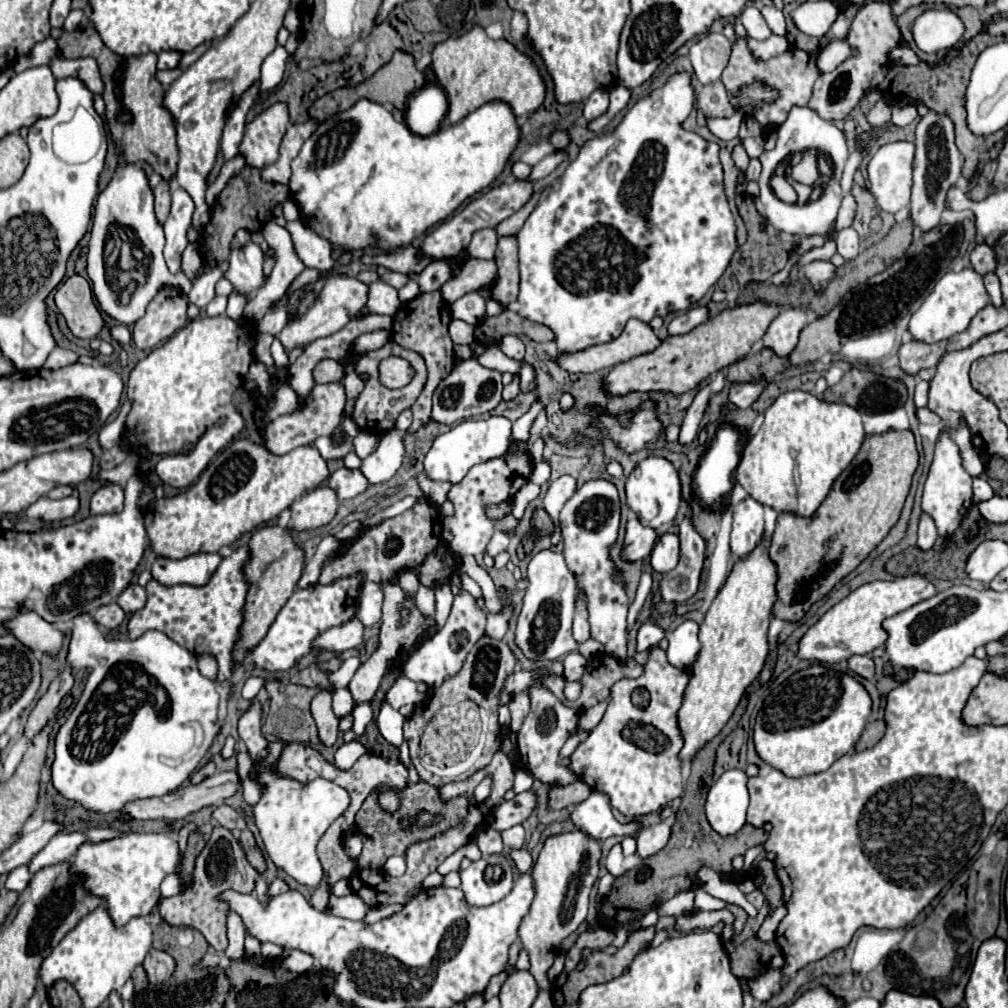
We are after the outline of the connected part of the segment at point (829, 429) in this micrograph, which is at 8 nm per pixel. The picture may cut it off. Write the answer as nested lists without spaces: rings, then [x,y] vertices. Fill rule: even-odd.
[[[783,392],[767,410],[759,432],[747,442],[735,478],[751,498],[777,512],[813,516],[833,480],[849,466],[865,430],[861,414],[847,404],[825,402],[811,392]]]

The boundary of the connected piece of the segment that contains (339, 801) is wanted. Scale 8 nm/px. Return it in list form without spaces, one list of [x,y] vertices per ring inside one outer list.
[[[271,742],[269,760],[261,760],[261,764],[257,764],[255,778],[263,788],[263,796],[253,810],[255,822],[271,860],[297,882],[309,888],[317,888],[323,876],[315,846],[325,830],[331,826],[331,822],[337,820],[337,816],[341,816],[341,812],[345,812],[345,808],[349,806],[349,794],[341,786],[323,778],[315,779],[305,786],[277,774],[277,756],[281,754],[283,746],[285,744],[281,742]]]

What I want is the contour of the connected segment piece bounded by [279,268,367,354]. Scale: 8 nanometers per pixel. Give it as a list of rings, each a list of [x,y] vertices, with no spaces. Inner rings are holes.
[[[307,268],[305,272],[301,272],[301,276],[295,278],[295,282],[289,286],[287,292],[291,294],[291,292],[295,292],[301,286],[311,284],[313,280],[325,280],[325,286],[319,292],[317,304],[313,304],[313,308],[301,320],[295,320],[293,324],[285,326],[281,330],[281,334],[279,334],[279,342],[283,344],[287,354],[293,348],[303,348],[303,346],[311,344],[317,338],[323,338],[323,336],[329,336],[333,332],[339,332],[349,322],[349,318],[357,316],[359,310],[367,304],[367,284],[359,282],[357,278],[345,278],[345,276],[333,276],[333,274],[329,276],[325,270],[313,270],[313,268]]]

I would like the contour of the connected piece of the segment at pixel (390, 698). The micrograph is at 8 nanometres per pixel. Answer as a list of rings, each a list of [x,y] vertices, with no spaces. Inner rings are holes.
[[[399,676],[385,696],[385,702],[389,702],[395,710],[399,710],[405,704],[417,704],[421,700],[423,700],[423,694],[417,692],[417,684],[405,676]]]

